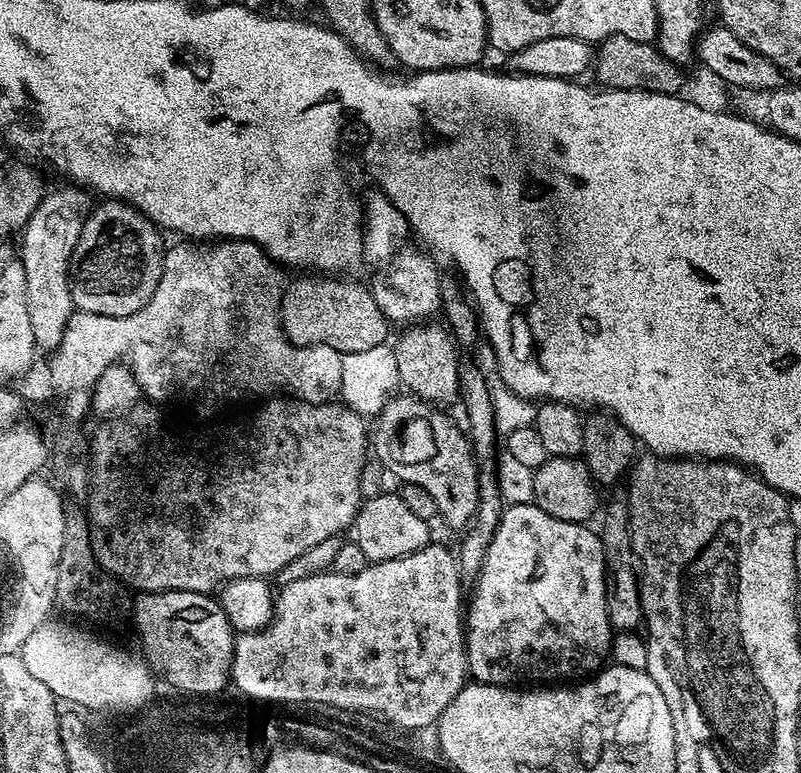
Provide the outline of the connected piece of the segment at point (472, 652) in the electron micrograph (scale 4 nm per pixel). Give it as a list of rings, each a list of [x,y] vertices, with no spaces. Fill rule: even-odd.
[[[536,503],[508,504],[500,514],[500,521],[494,530],[490,550],[476,576],[472,601],[466,604],[466,651],[468,654],[468,674],[478,684],[502,684],[505,686],[528,686],[533,682],[576,682],[593,675],[605,663],[614,639],[614,629],[608,617],[608,581],[604,566],[604,543],[595,531],[588,529],[587,523],[566,522],[546,514]]]

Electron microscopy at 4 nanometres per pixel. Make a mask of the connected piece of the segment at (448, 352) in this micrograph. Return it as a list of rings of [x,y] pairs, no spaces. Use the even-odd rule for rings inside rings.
[[[417,322],[405,327],[400,341],[395,341],[398,358],[398,374],[400,383],[409,393],[415,394],[425,402],[436,406],[448,406],[452,399],[460,396],[460,370],[462,359],[456,351],[458,345],[452,338],[451,331],[443,323]]]

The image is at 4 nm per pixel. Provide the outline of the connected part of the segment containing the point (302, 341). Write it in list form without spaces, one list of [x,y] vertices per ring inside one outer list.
[[[300,274],[297,280],[289,279],[284,286],[284,293],[280,299],[280,327],[289,342],[297,346],[311,346],[321,344],[338,350],[341,354],[370,350],[370,346],[378,346],[389,339],[390,325],[378,302],[372,297],[371,287],[366,283],[359,284],[348,278],[321,278],[316,274]]]

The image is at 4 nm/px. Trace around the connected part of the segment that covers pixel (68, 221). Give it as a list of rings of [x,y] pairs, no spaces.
[[[76,188],[49,189],[20,234],[22,242],[18,259],[22,262],[23,280],[26,282],[26,312],[33,343],[37,349],[42,348],[45,352],[56,349],[64,326],[74,311],[68,282],[69,254],[77,244],[84,217],[84,210],[81,210],[84,196],[80,192],[82,190]]]

